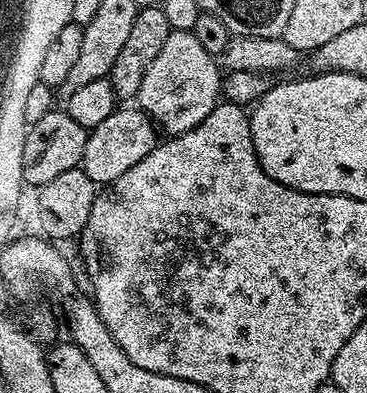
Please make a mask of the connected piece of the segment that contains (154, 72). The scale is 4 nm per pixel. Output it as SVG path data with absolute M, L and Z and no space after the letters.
M176 29L170 32L168 39L164 39L164 47L160 47L156 59L148 63L148 71L144 71L144 83L140 83L136 105L147 113L161 132L163 129L163 134L187 133L192 131L192 127L208 119L214 106L219 104L223 80L224 73L215 54L200 47L193 31Z

